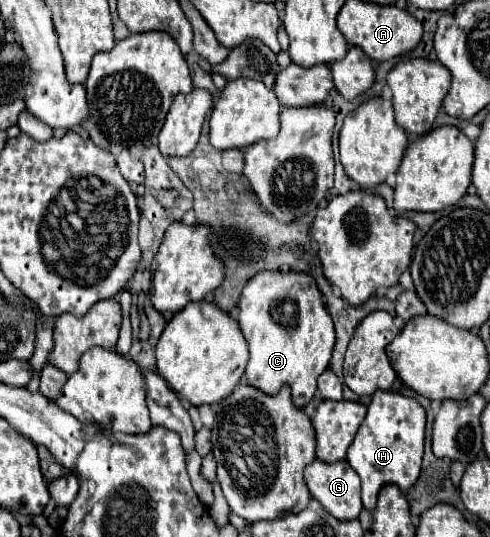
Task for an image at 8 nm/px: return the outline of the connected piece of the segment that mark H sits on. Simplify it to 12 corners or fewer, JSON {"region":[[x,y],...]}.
{"region":[[377,390],[347,452],[363,508],[421,470],[425,410]]}

